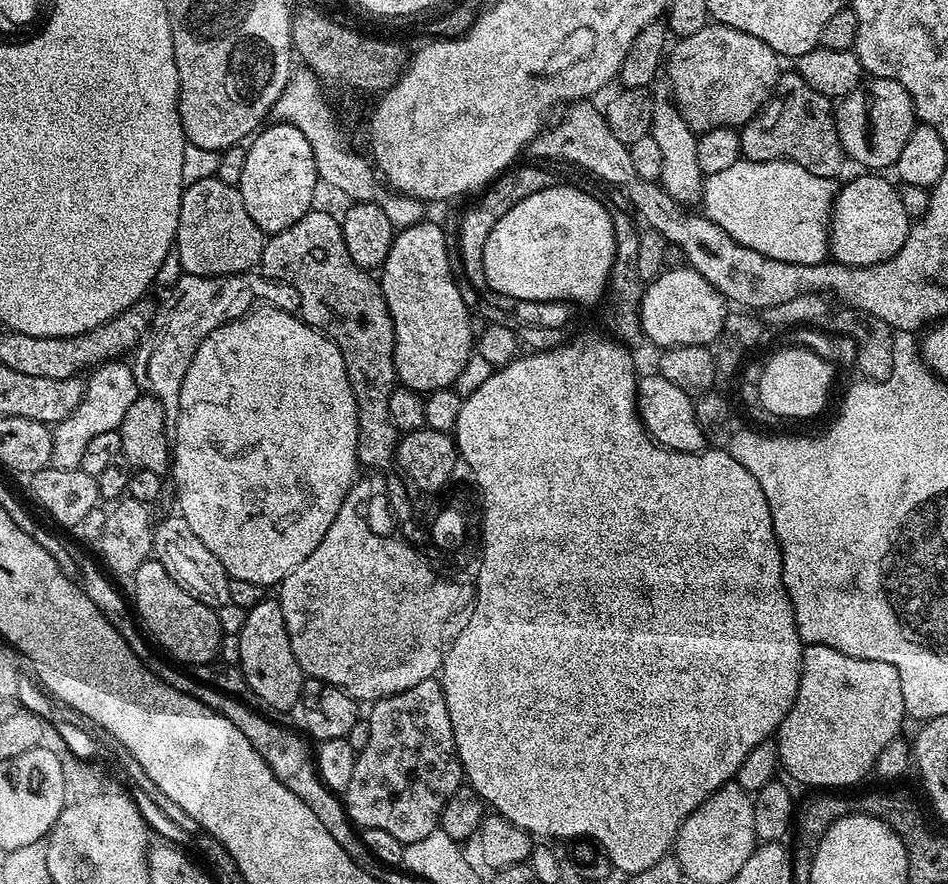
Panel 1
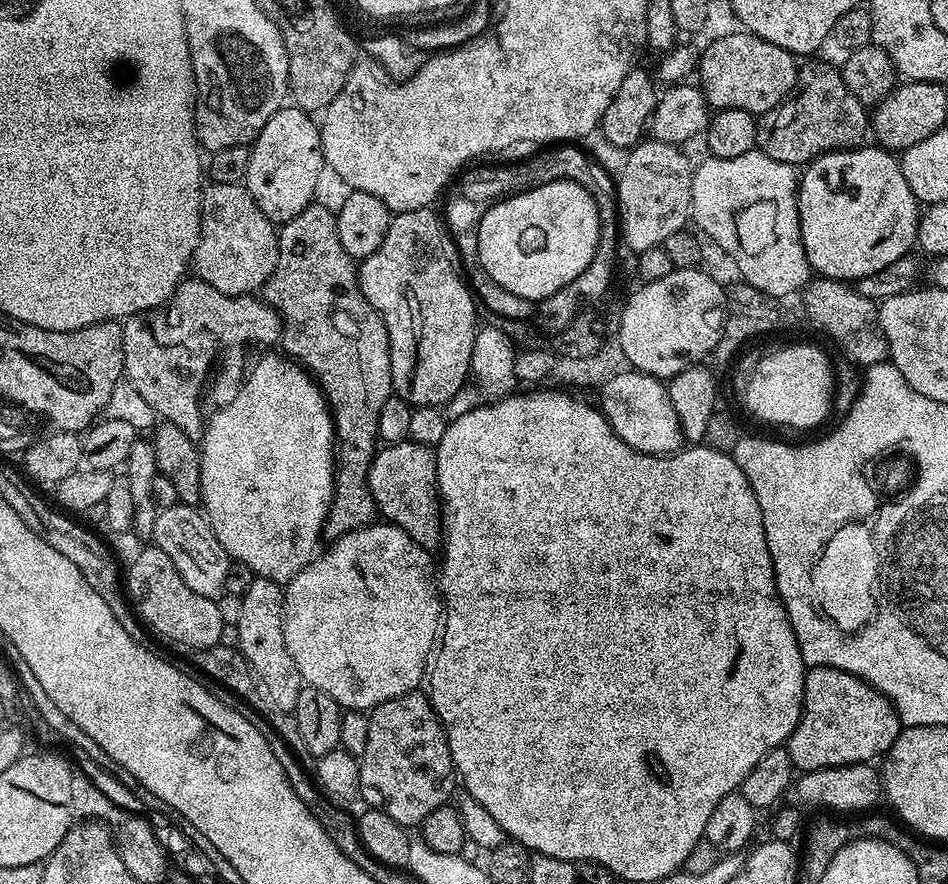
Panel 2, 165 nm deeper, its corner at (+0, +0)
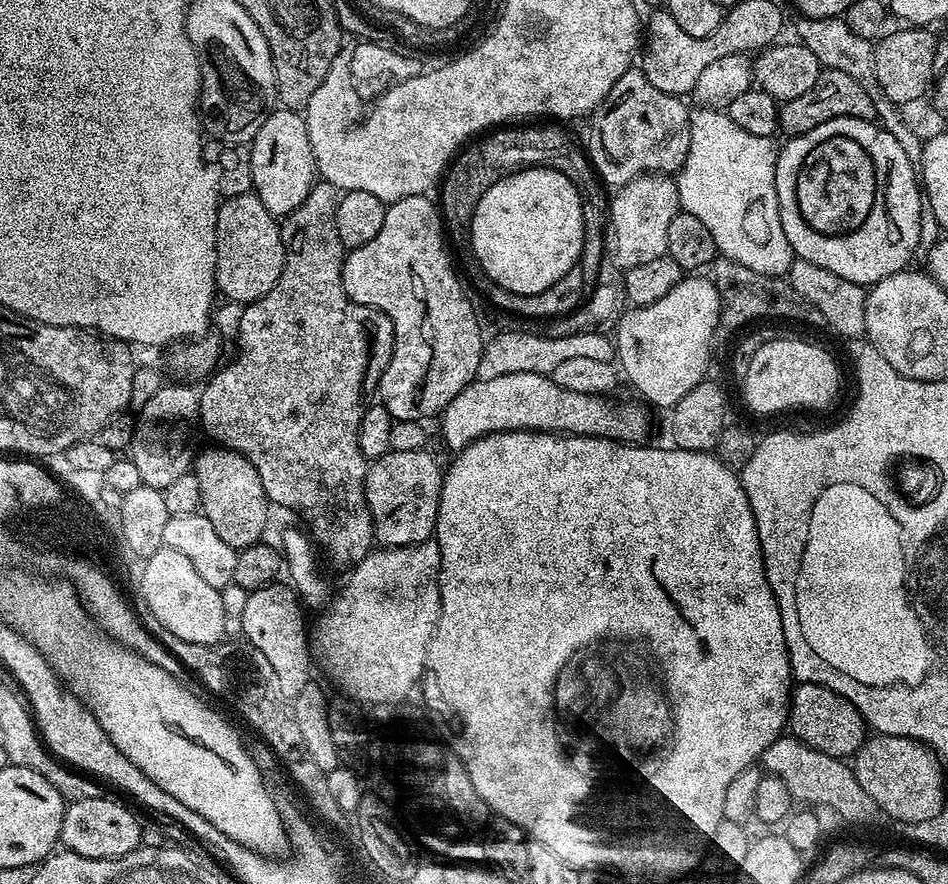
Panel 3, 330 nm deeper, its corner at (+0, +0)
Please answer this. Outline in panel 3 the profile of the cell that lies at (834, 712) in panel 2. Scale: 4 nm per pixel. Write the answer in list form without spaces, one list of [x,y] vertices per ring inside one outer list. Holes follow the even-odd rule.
[[[803,682],[793,687],[790,697],[790,732],[815,752],[841,758],[855,757],[866,739],[864,719],[849,700],[842,698],[842,694],[834,694],[834,690],[821,684]]]

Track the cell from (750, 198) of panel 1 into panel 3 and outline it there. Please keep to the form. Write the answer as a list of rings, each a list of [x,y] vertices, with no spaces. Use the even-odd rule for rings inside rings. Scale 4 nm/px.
[[[700,106],[688,117],[690,126],[690,150],[684,159],[684,167],[675,177],[683,211],[694,214],[702,226],[714,238],[717,253],[721,257],[737,260],[742,266],[750,266],[758,274],[783,277],[792,265],[794,253],[782,230],[782,218],[778,210],[776,193],[777,145],[771,136],[759,136],[742,130],[738,122],[728,117],[727,111]]]

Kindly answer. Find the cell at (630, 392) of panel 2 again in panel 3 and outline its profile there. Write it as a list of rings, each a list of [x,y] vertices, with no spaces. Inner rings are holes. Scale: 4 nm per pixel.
[[[519,372],[518,374],[489,375],[489,380],[477,378],[457,394],[448,405],[444,407],[439,417],[440,432],[444,435],[446,443],[452,450],[465,448],[482,436],[492,432],[550,432],[566,436],[598,436],[606,440],[619,440],[625,444],[640,446],[645,443],[648,436],[648,420],[643,412],[628,404],[620,406],[614,404],[612,399],[603,395],[591,396],[578,394],[578,390],[562,390],[554,381],[543,372]]]

